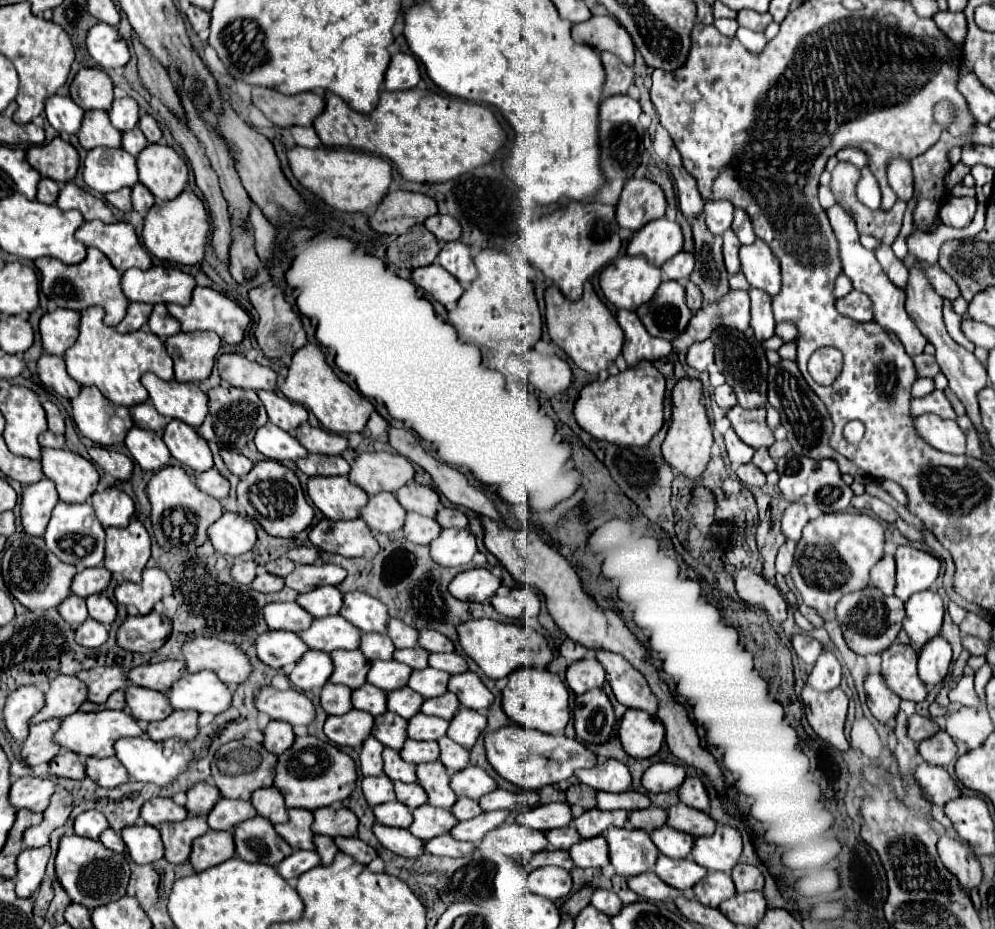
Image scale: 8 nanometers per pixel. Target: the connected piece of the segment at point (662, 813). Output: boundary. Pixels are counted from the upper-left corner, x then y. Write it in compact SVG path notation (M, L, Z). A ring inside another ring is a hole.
M649 807L641 811L631 811L629 813L629 825L635 829L643 829L647 833L667 825L667 811L659 807Z

